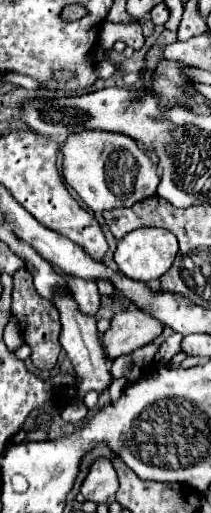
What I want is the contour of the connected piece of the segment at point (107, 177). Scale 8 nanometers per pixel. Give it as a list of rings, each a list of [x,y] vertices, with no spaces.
[[[98,129],[72,133],[62,143],[62,175],[66,183],[80,195],[92,211],[108,211],[114,207],[132,207],[144,197],[156,195],[160,177],[156,163],[138,149],[136,141],[122,133],[106,133]]]

